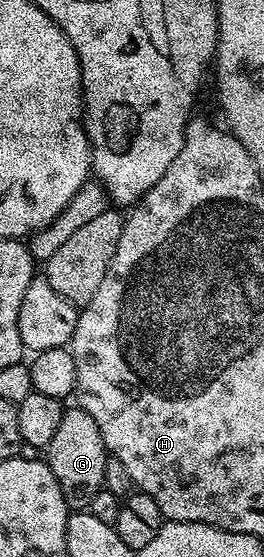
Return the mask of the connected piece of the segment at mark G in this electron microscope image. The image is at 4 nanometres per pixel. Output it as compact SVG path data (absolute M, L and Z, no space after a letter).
M68 407L53 434L53 442L49 442L45 449L47 465L49 470L53 470L53 478L57 478L57 486L61 486L61 494L68 509L90 509L93 498L104 491L105 462L108 455L105 438L101 438L101 430L97 430L97 422L93 422L93 418L89 418L83 408Z

